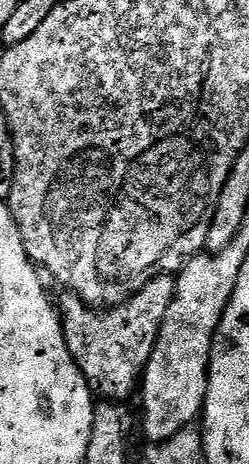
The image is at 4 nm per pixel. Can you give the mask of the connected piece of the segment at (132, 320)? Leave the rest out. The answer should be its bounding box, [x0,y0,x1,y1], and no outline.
[60,273,175,403]

